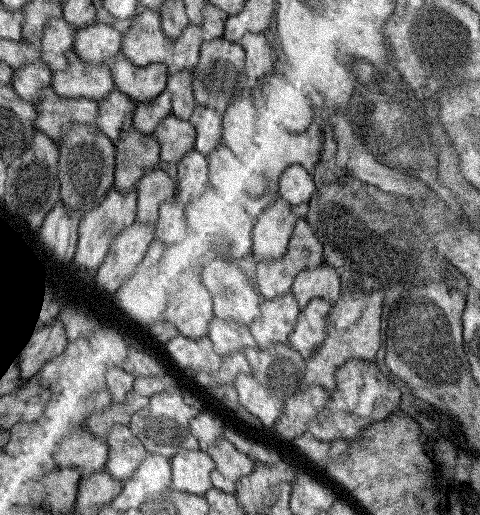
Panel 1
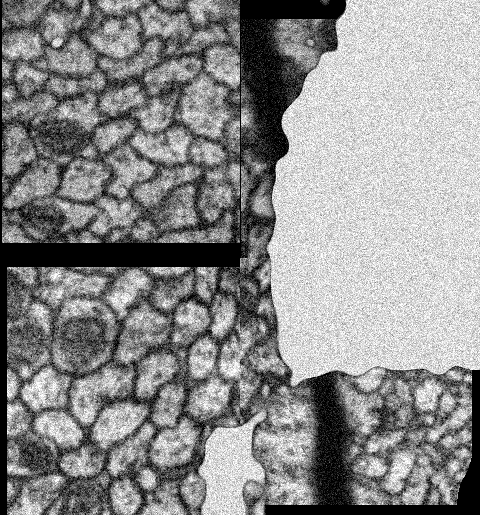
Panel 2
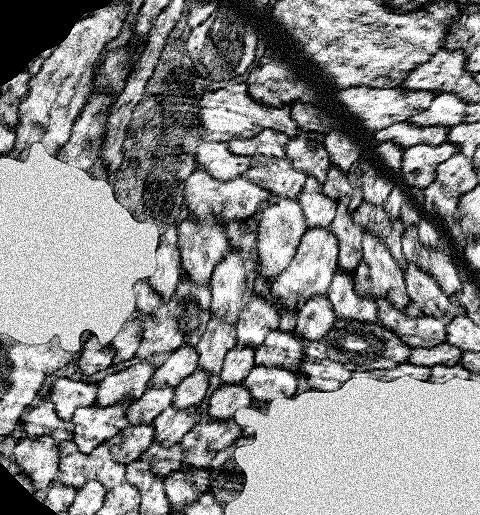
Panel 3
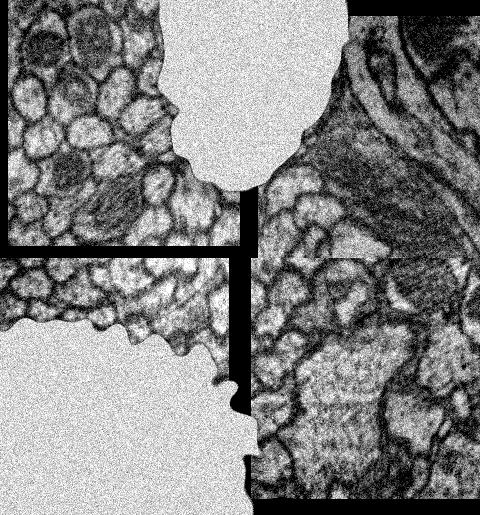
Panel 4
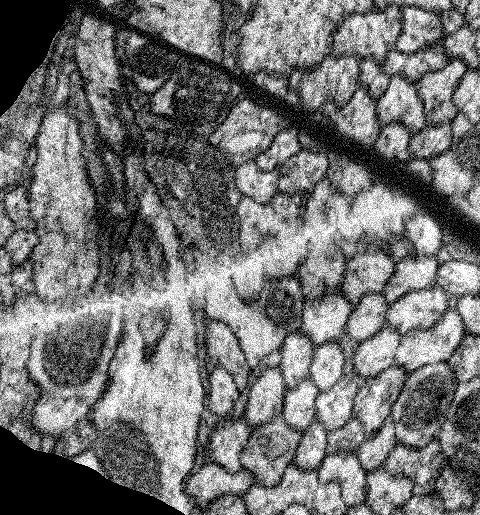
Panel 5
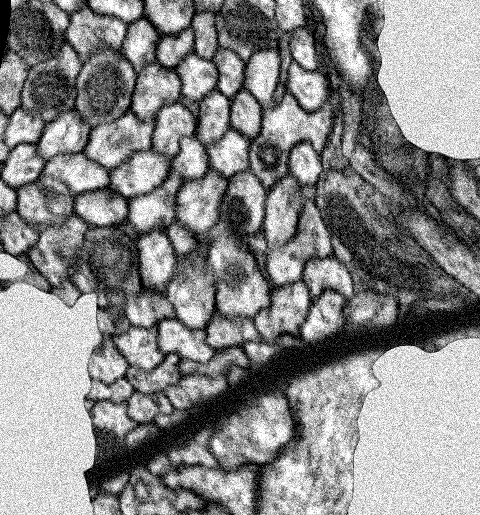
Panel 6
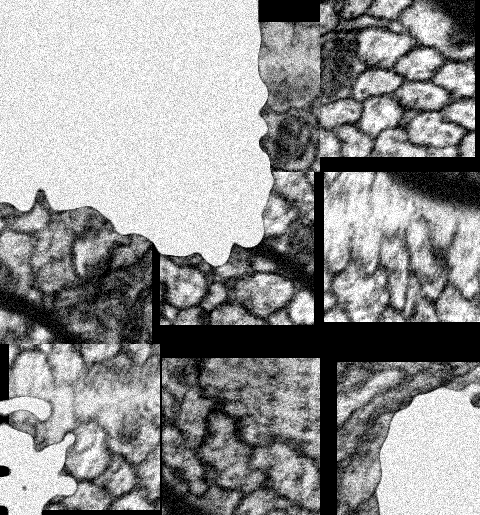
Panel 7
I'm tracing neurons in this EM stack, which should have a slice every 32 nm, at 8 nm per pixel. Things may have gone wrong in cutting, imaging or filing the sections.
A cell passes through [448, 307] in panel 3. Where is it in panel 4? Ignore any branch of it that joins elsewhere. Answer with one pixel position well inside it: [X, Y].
[79, 293]

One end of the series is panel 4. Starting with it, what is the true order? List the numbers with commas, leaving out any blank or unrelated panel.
4, 3, 5, 2, 1, 6, 7

